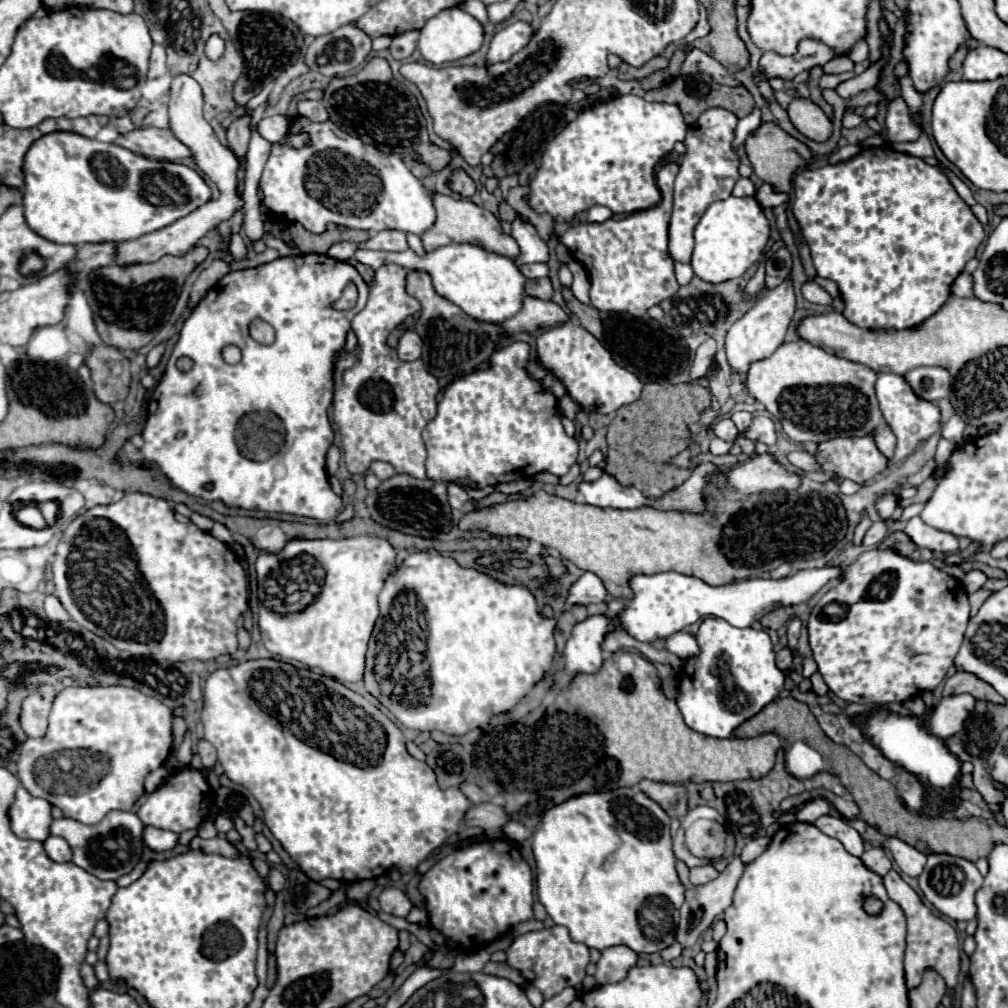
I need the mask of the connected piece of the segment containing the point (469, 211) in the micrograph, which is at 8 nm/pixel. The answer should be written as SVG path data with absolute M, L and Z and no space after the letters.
M433 193L431 199L435 205L435 211L437 211L437 219L435 219L433 227L421 235L421 241L423 241L423 247L427 253L435 251L437 247L449 245L449 243L473 243L473 245L479 245L487 251L493 251L493 253L499 253L505 257L515 257L519 253L519 245L515 243L515 239L511 235L503 233L501 223L487 209L475 205L469 199L453 199L453 197L441 195L441 193Z

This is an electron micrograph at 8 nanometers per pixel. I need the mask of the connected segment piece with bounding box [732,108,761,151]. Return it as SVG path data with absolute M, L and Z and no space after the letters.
M755 108L750 116L739 119L735 129L735 139L732 142L732 148L737 151L743 144L744 138L761 125L761 109Z

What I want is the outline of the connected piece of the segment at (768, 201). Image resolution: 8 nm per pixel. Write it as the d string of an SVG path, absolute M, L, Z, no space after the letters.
M763 183L763 185L757 189L755 197L757 197L757 201L759 201L763 207L779 207L779 205L787 203L787 199L789 199L787 193L775 191L769 183Z

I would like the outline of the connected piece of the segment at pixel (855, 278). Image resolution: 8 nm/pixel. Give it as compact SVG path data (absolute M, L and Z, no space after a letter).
M889 145L865 147L849 161L801 171L793 185L793 215L811 249L817 275L837 283L845 303L843 315L869 331L903 331L935 315L951 297L953 281L985 239L983 225L941 169L893 151Z

